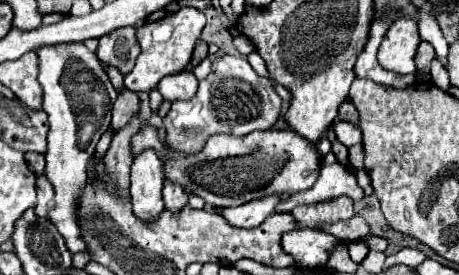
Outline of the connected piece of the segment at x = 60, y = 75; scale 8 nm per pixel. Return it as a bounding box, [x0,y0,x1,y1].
[35,42,117,254]

